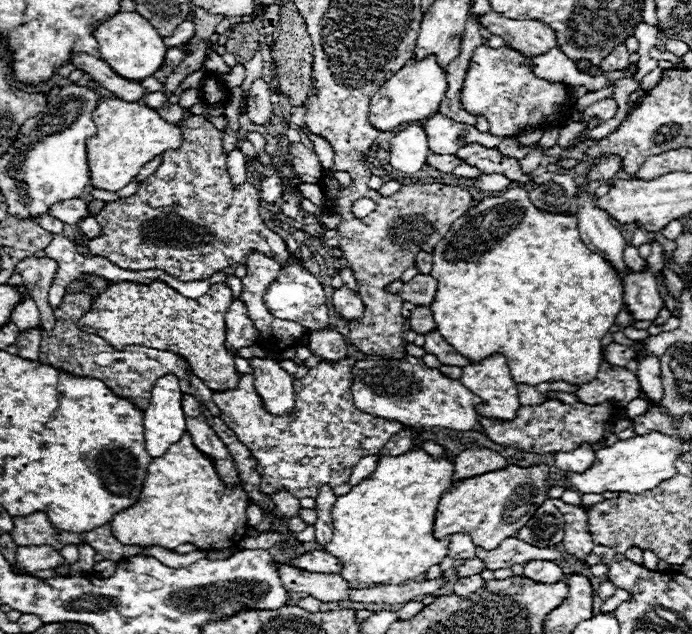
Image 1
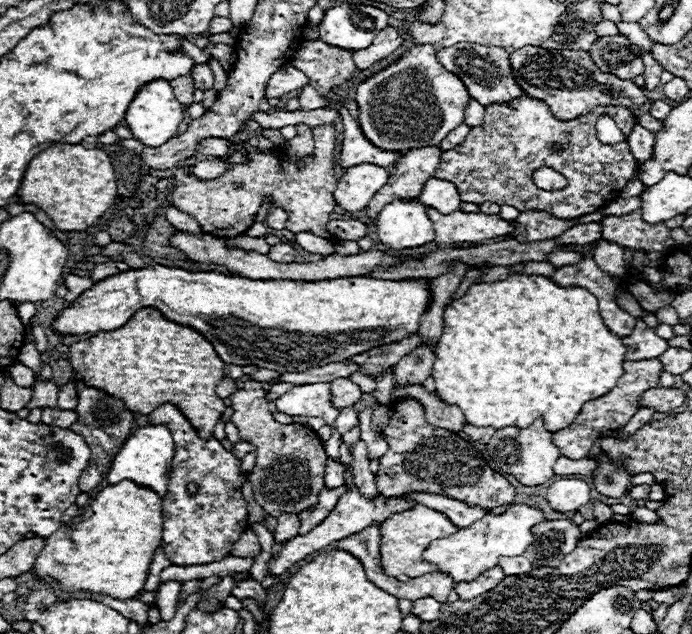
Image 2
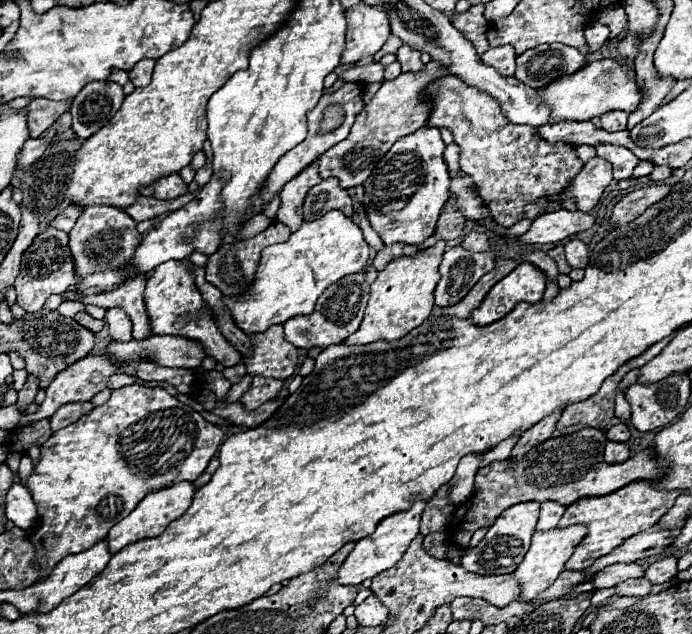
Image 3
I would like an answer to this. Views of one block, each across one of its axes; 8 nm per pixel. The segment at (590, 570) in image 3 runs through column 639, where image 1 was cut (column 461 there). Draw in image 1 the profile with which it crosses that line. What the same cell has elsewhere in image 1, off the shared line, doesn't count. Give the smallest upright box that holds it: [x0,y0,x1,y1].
[448,534,474,560]

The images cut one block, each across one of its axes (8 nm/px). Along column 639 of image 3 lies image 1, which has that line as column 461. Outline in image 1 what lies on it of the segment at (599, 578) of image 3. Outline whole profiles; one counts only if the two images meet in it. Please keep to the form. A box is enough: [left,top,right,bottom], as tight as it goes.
[456,558,484,578]

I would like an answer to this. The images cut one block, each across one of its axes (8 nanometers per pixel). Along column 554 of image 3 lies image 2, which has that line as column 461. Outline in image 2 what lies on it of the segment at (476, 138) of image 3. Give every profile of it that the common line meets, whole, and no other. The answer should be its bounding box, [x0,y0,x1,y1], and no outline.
[436,96,638,218]

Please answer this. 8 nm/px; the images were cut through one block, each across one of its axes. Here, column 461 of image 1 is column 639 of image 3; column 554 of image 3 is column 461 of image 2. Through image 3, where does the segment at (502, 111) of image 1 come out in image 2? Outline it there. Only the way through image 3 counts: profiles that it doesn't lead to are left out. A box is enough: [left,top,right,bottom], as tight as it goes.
[356,44,470,154]

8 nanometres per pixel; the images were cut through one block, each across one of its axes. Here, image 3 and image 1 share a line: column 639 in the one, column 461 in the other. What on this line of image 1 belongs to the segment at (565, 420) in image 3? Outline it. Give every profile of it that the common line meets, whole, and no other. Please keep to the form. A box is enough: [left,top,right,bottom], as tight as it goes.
[424,330,470,368]

